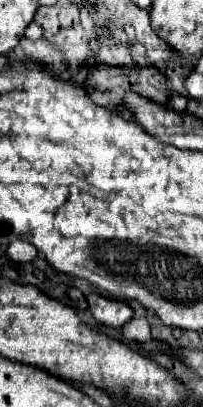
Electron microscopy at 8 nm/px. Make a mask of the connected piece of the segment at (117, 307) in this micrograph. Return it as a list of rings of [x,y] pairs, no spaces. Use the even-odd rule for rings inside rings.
[[[94,295],[94,297],[90,297],[88,305],[90,305],[94,319],[108,327],[122,327],[124,323],[128,323],[132,319],[132,309],[122,301]]]

